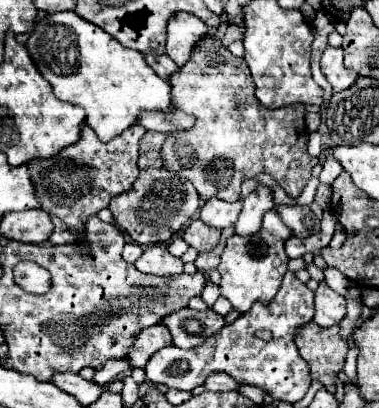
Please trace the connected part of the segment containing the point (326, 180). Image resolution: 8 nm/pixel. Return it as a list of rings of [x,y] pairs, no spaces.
[[[329,156],[329,158],[323,162],[323,170],[321,170],[319,180],[321,180],[323,184],[333,184],[333,180],[335,180],[341,172],[343,172],[343,166],[341,166],[333,156]]]

